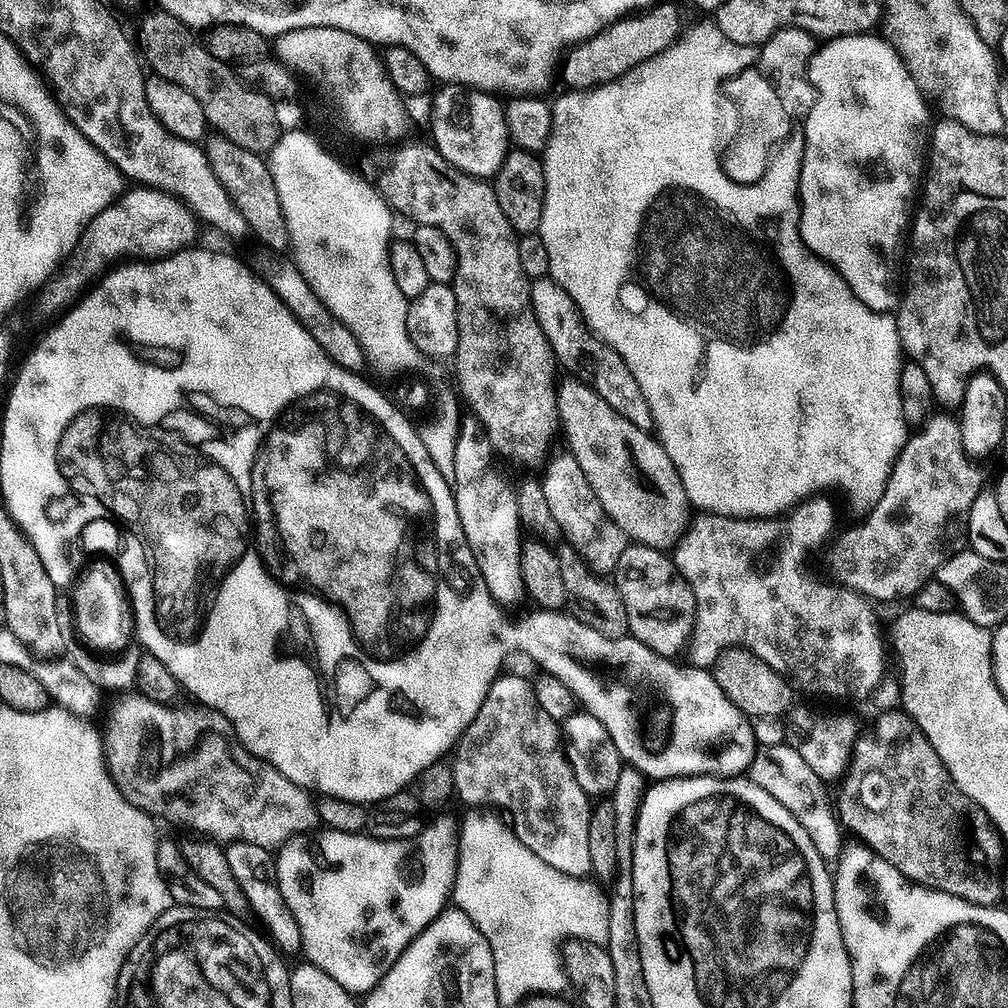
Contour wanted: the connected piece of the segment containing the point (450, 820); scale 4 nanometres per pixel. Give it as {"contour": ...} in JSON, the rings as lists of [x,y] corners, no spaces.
{"contour":[[[452,816],[438,817],[433,824],[432,821],[427,823],[416,836],[411,836],[406,840],[379,840],[367,834],[342,834],[327,830],[316,830],[311,834],[295,836],[287,840],[275,853],[276,877],[278,886],[282,890],[282,898],[286,898],[286,906],[290,906],[290,914],[294,914],[300,927],[302,952],[303,955],[308,955],[305,956],[307,963],[326,970],[326,974],[330,974],[330,978],[334,978],[334,982],[338,982],[338,986],[342,986],[347,992],[353,994],[371,992],[380,983],[380,979],[388,973],[390,966],[394,966],[394,962],[406,950],[408,943],[418,934],[422,934],[422,930],[426,930],[426,926],[430,926],[430,922],[434,922],[434,918],[438,918],[438,914],[444,911],[446,901],[451,897],[452,887],[456,881],[457,851],[458,820],[457,817]]]}

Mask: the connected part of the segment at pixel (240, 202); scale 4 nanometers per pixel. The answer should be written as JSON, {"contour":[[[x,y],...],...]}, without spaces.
{"contour":[[[212,134],[207,137],[206,151],[208,161],[226,194],[238,210],[242,210],[242,216],[246,218],[249,231],[270,249],[278,252],[291,247],[288,220],[284,216],[284,207],[278,198],[278,186],[276,177],[272,175],[267,159],[261,153],[251,152],[234,142],[230,142],[225,136]]]}

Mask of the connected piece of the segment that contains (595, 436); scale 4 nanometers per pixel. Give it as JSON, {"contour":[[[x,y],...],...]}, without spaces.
{"contour":[[[571,374],[561,375],[556,385],[556,418],[562,434],[564,430],[567,451],[572,453],[578,466],[582,466],[586,482],[590,482],[590,490],[594,490],[608,516],[628,535],[629,541],[661,550],[675,549],[680,535],[688,525],[690,505],[686,490],[678,478],[678,470],[674,462],[670,462],[670,454],[666,454],[659,439],[622,418],[622,414],[618,414],[610,402],[598,398],[589,384],[584,384]]]}

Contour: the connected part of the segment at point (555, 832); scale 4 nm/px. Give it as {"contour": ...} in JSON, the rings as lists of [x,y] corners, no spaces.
{"contour":[[[507,674],[496,677],[482,702],[482,706],[478,706],[478,714],[474,714],[474,720],[470,722],[470,726],[466,726],[466,730],[452,749],[450,763],[452,765],[452,791],[457,801],[460,799],[462,803],[468,804],[464,806],[472,810],[489,808],[499,810],[501,813],[508,812],[507,819],[510,821],[510,831],[516,836],[518,842],[522,842],[522,846],[534,850],[534,854],[538,854],[538,858],[542,858],[542,862],[546,862],[546,866],[554,866],[554,870],[571,878],[584,878],[584,875],[587,877],[591,873],[588,830],[590,830],[592,804],[589,796],[582,790],[582,786],[578,786],[578,778],[574,778],[568,760],[564,757],[562,734],[558,729],[557,721],[552,720],[550,714],[546,714],[546,710],[542,710],[542,706],[538,706],[527,679],[524,681],[520,676],[507,676]]]}

